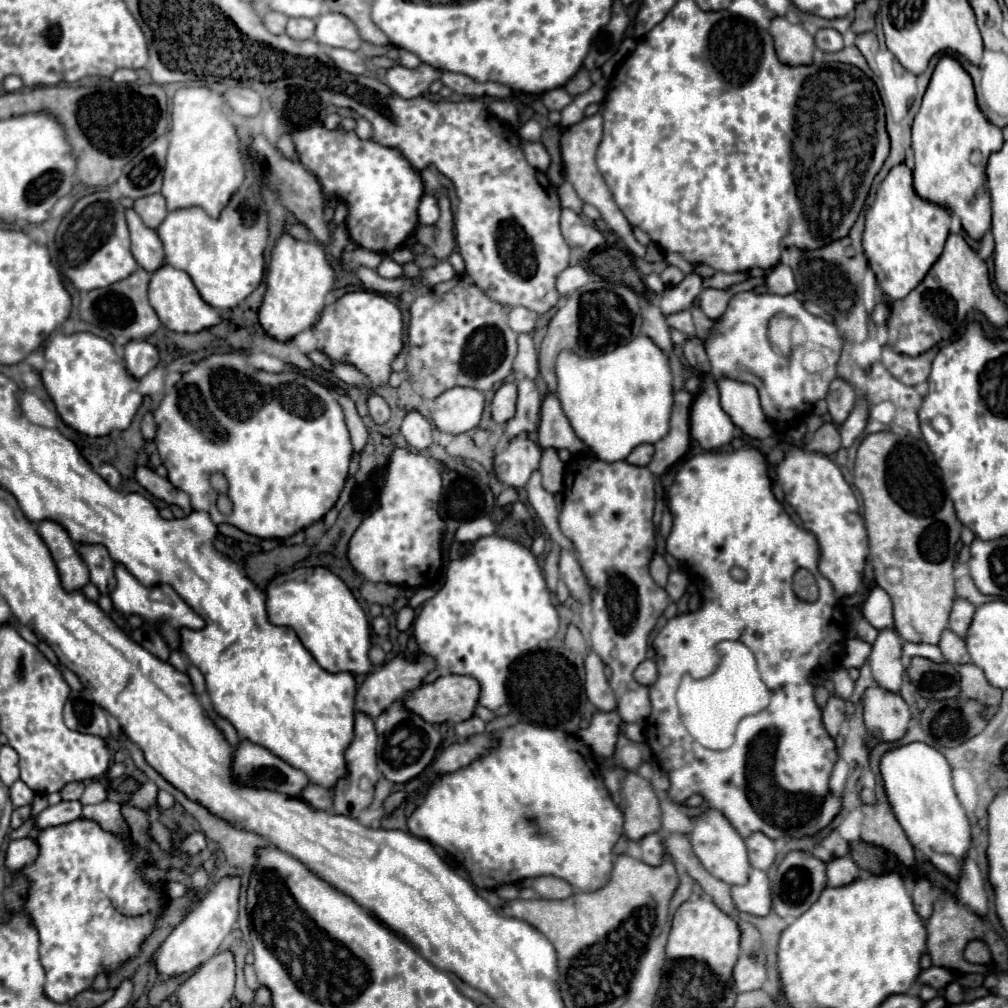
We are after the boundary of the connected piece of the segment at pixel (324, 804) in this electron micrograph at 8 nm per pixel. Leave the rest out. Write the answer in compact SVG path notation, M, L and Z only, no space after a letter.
M308 784L308 788L304 788L300 798L308 806L312 806L316 810L330 810L332 808L332 794L330 794L330 790L326 790L322 786L316 786L316 784Z

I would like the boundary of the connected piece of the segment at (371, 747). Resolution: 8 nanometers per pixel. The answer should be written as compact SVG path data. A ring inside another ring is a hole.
M356 712L356 724L354 724L354 742L346 750L346 764L348 764L348 776L342 778L334 786L334 812L342 816L358 818L362 810L366 810L374 796L374 786L380 778L378 766L376 766L376 730L374 720L368 720L364 712Z

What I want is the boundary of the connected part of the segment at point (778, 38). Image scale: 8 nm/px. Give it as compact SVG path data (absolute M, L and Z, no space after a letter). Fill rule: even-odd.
M774 18L770 24L770 34L782 64L812 64L814 38L800 24L792 24L786 18Z

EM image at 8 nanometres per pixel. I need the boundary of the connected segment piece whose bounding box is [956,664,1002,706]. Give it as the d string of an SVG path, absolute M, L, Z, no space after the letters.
M964 664L964 666L956 666L956 668L958 668L960 676L962 676L962 680L960 680L962 696L978 700L984 706L998 706L1000 704L1002 690L990 686L984 672L978 666Z

